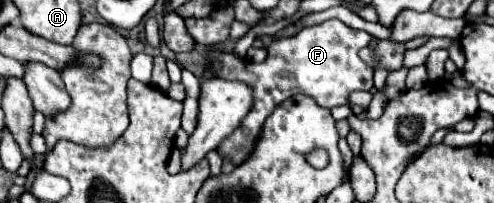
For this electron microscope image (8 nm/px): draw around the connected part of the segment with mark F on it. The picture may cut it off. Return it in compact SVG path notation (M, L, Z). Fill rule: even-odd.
M331 19L315 27L301 29L297 35L279 37L269 45L269 55L263 63L251 63L247 59L239 59L233 53L217 55L221 61L219 75L223 79L241 79L249 83L255 91L253 111L245 117L245 123L237 127L237 133L229 135L225 143L221 143L221 155L231 157L235 165L243 163L251 153L251 147L265 123L265 119L273 113L273 107L283 103L295 93L311 95L321 107L333 109L337 105L347 105L349 95L353 91L371 91L373 89L373 69L359 57L359 51L367 47L371 35L365 31L357 31L347 27L345 23ZM291 73L293 83L281 83L279 75Z

